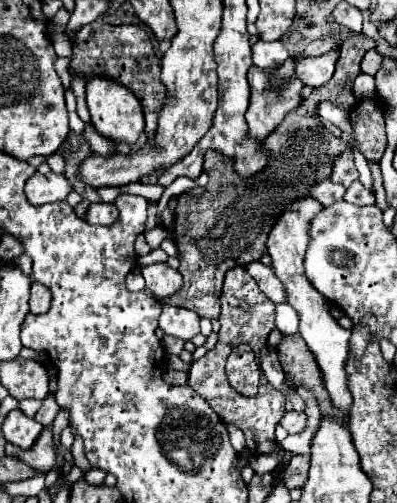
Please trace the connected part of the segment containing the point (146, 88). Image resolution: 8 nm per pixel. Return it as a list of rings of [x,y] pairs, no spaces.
[[[101,17],[89,25],[83,25],[73,39],[73,53],[69,63],[69,73],[83,79],[105,77],[127,87],[143,105],[145,115],[145,135],[155,141],[159,113],[167,101],[167,87],[161,83],[161,59],[153,51],[153,43],[145,29],[137,25],[109,25]]]

